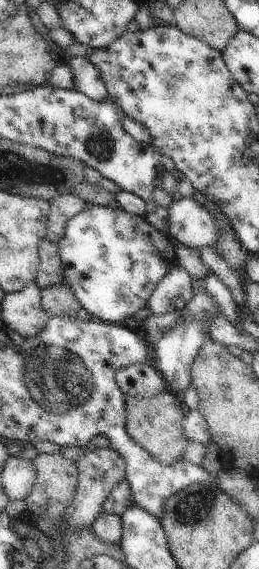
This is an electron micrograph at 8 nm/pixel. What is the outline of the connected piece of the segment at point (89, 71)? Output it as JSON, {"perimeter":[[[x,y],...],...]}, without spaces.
{"perimeter":[[[85,57],[68,58],[69,67],[73,71],[75,90],[83,93],[97,103],[107,101],[107,87],[101,79],[101,71]]]}

